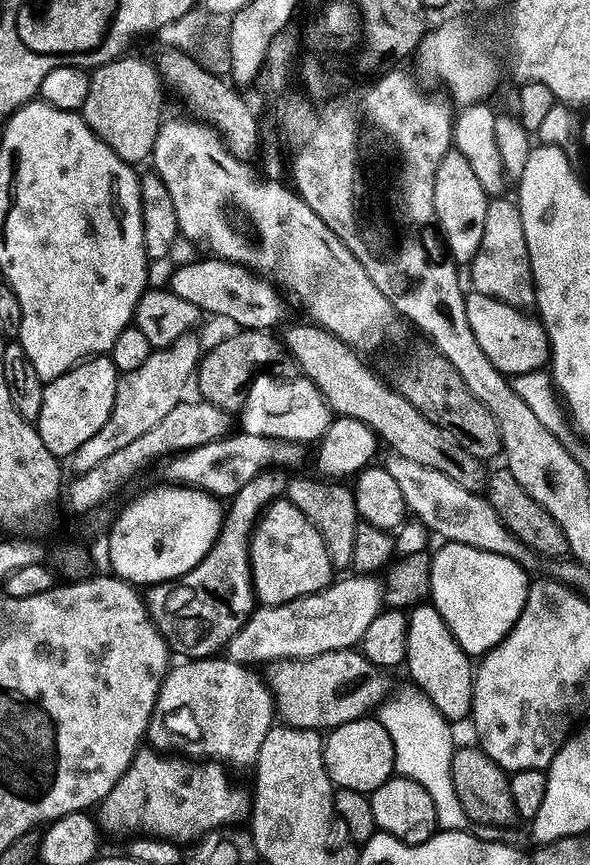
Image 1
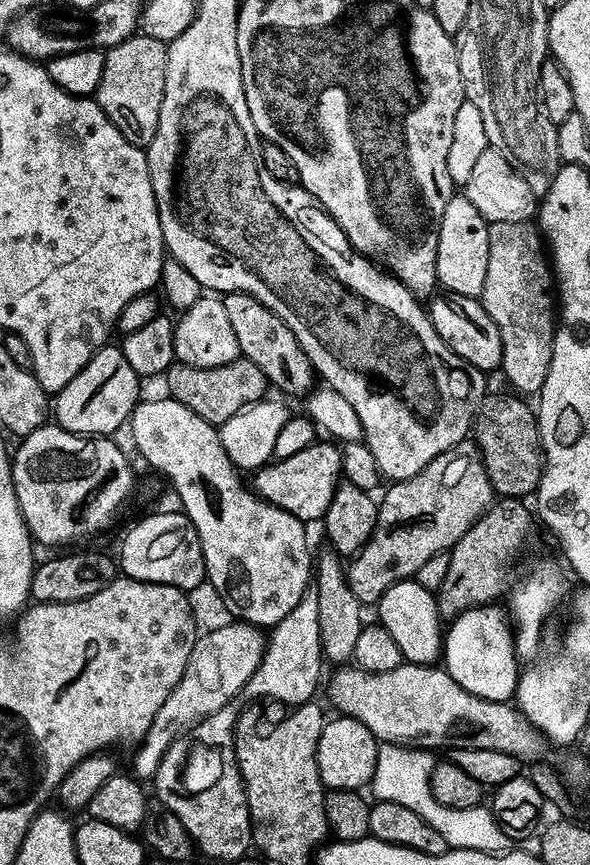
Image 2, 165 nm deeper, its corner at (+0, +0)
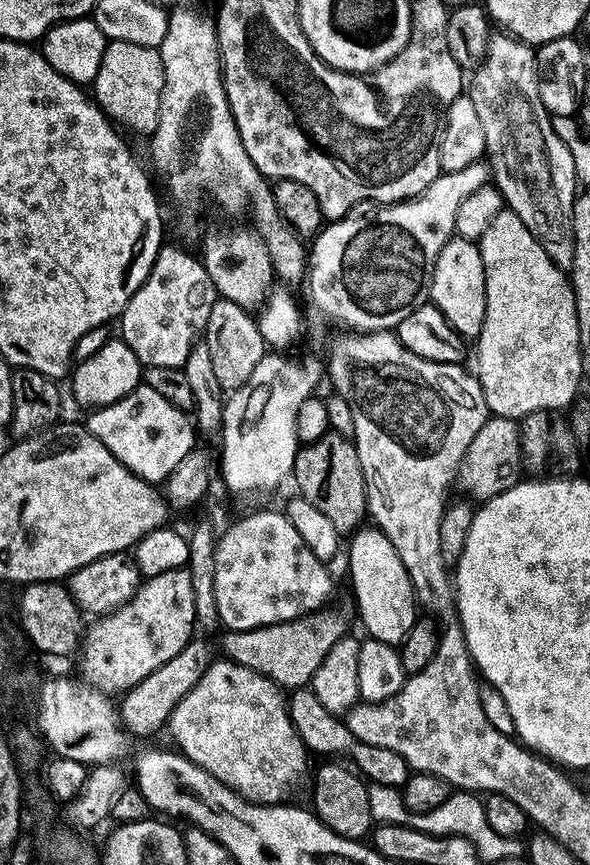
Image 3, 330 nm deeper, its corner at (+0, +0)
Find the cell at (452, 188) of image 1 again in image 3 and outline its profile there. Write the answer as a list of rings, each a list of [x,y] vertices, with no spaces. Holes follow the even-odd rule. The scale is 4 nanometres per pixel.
[[[453,235],[444,243],[430,273],[430,300],[461,338],[479,337],[486,314],[486,274],[477,241]]]

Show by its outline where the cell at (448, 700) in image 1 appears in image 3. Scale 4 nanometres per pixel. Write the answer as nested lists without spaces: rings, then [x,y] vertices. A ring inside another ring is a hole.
[[[375,526],[357,528],[349,540],[352,541],[346,544],[348,572],[352,575],[352,592],[356,595],[356,608],[367,635],[378,642],[399,646],[418,619],[416,594],[412,591],[406,566],[402,566],[402,558],[398,558],[398,550],[394,550],[390,538]]]

